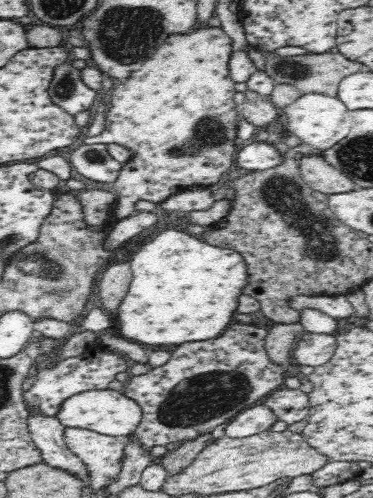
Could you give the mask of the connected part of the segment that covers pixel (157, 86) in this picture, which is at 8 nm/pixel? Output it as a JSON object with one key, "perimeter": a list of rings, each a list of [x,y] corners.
{"perimeter":[[[196,26],[188,34],[172,34],[166,38],[164,44],[134,74],[130,74],[126,82],[113,86],[103,131],[97,136],[87,137],[84,142],[88,145],[120,144],[132,151],[132,158],[123,163],[118,179],[112,184],[117,198],[114,215],[118,220],[134,214],[134,204],[138,200],[160,204],[186,187],[216,184],[228,172],[234,162],[234,153],[240,148],[236,131],[241,116],[232,99],[236,88],[228,68],[233,51],[231,39],[222,28]]]}

